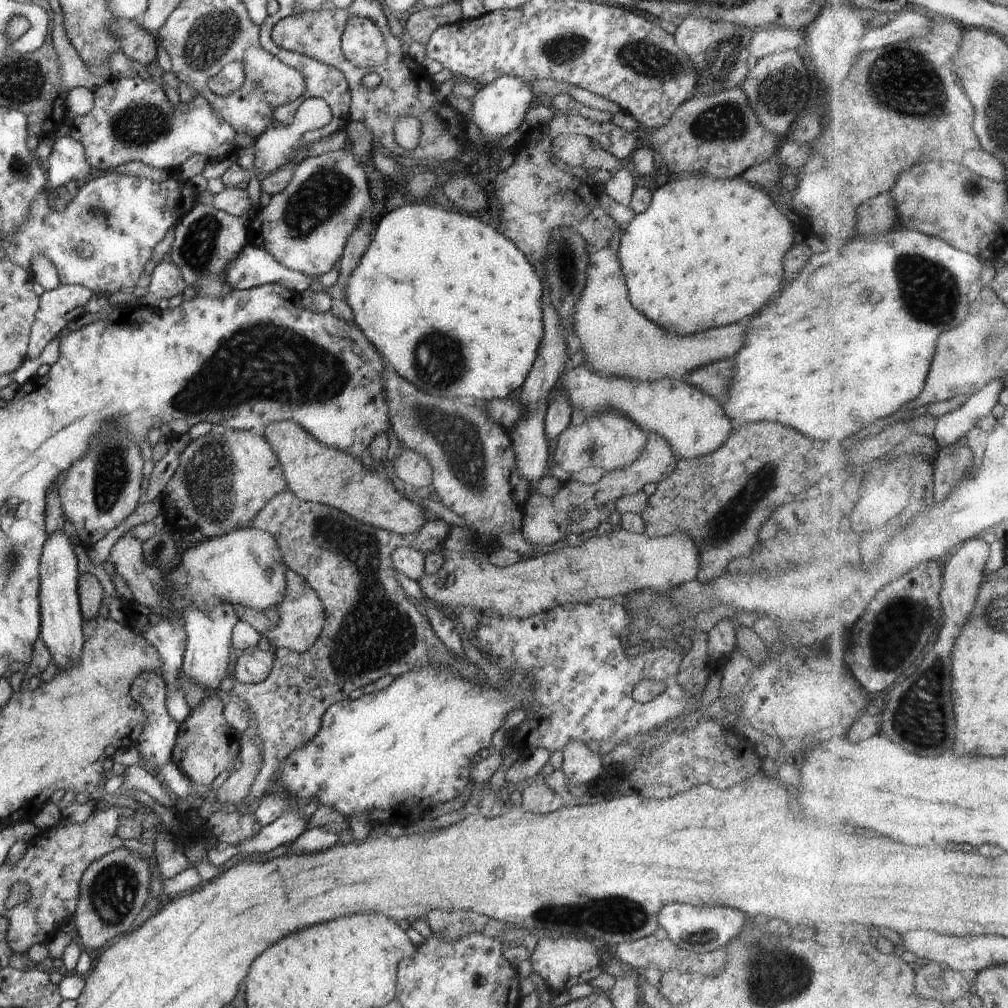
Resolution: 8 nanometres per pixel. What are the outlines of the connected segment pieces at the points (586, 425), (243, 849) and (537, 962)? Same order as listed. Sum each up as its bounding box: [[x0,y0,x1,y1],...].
[[554,411,646,473],[238,805,308,855],[531,937,603,994]]

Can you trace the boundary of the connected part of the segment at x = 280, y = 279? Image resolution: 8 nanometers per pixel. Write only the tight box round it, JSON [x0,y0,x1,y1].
[223,242,318,293]

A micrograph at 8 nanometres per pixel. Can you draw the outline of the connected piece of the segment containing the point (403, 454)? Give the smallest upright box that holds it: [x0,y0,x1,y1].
[392,447,433,491]

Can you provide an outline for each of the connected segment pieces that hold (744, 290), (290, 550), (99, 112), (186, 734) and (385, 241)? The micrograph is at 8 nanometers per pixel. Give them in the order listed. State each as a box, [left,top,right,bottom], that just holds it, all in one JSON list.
[[617,174,794,337],[234,490,458,768],[70,74,237,173],[172,691,239,788],[344,204,543,403]]

